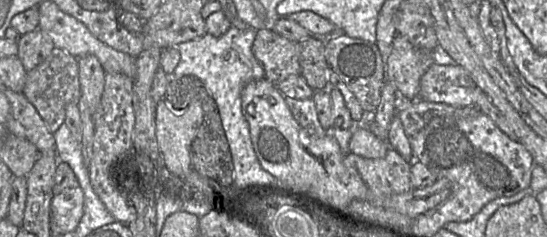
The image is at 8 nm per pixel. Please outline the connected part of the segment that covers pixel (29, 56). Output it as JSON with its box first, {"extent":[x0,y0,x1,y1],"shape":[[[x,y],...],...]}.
{"extent":[17,28,54,71],"shape":[[[37,28],[20,37],[17,57],[24,69],[30,71],[40,65],[51,54],[54,47],[51,38]]]}

